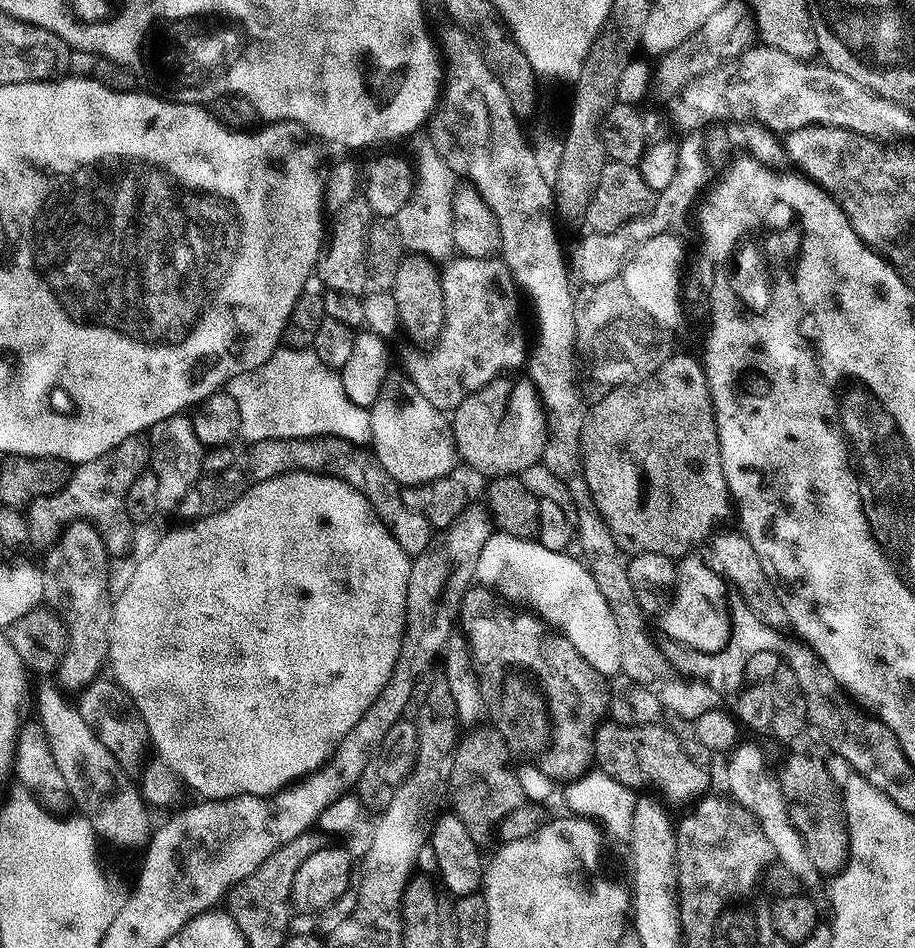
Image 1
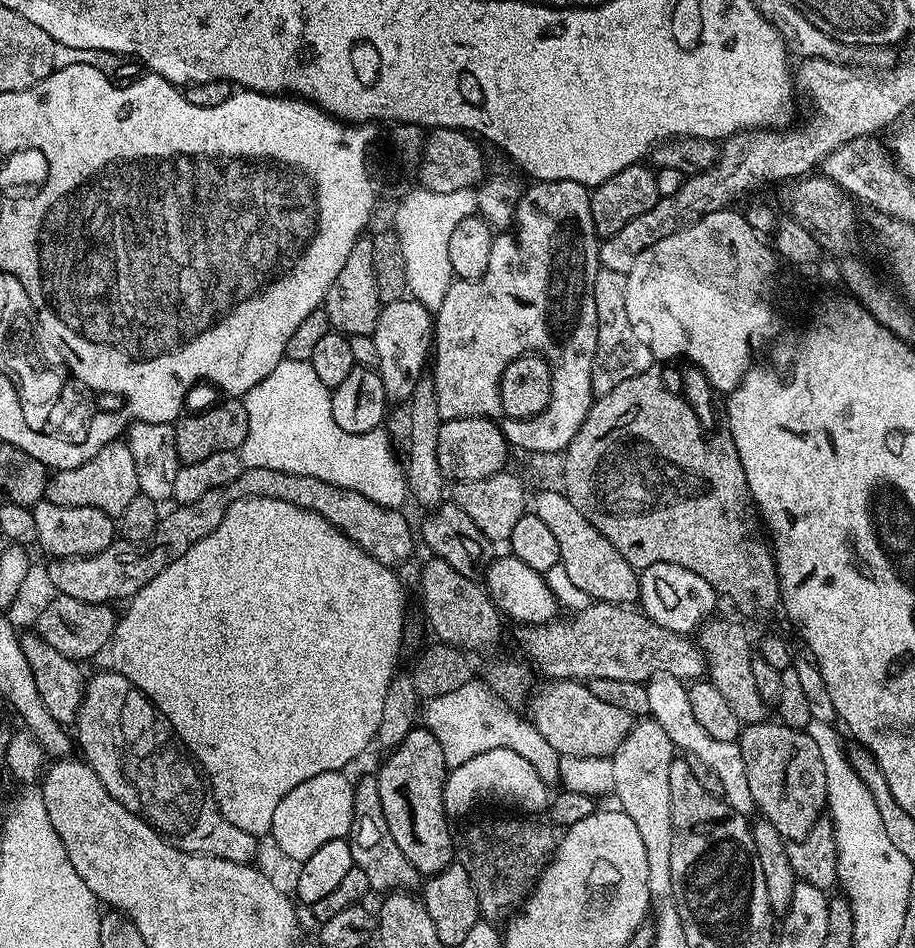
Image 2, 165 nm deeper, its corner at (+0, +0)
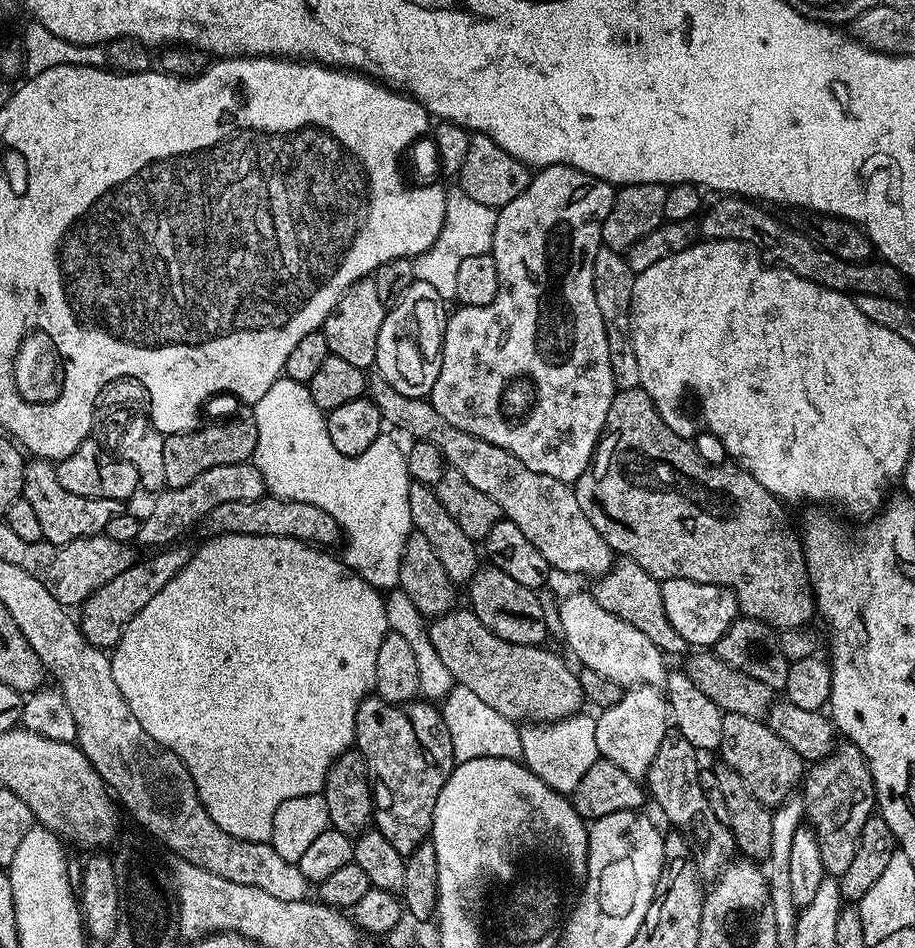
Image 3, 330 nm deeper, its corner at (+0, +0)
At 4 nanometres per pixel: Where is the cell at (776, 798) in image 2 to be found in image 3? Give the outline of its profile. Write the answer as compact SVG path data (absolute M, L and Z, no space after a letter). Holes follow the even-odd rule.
M724 713L718 752L724 755L723 763L744 779L754 798L761 800L765 806L783 805L793 795L791 792L801 787L806 775L806 761L787 742L778 738L763 719L754 716Z

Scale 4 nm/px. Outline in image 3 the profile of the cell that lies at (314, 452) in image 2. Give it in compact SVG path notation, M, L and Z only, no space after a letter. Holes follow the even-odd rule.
M276 380L274 386L270 386L270 390L266 390L266 394L262 394L260 401L254 405L254 412L258 442L251 463L255 464L262 474L265 489L271 495L281 496L284 500L310 502L334 517L345 533L351 532L352 544L356 548L350 549L348 556L352 559L357 573L351 572L342 561L335 560L328 553L331 551L310 544L307 540L298 540L295 536L259 536L227 532L224 536L205 539L205 544L189 555L188 561L174 574L174 578L170 578L170 582L166 582L166 586L162 586L162 590L158 590L158 594L154 594L154 598L150 598L150 602L146 602L146 606L138 610L138 614L134 614L122 638L116 647L111 649L110 659L114 682L118 682L118 690L122 690L122 696L126 698L134 718L140 723L142 730L150 734L150 738L154 738L163 748L169 748L174 754L178 754L178 758L182 758L194 778L200 801L202 806L206 806L210 818L214 818L214 822L218 822L218 826L222 826L222 830L226 830L226 834L234 838L250 842L268 842L271 841L274 830L274 810L278 810L278 806L282 806L282 802L290 798L323 793L324 783L328 781L328 772L331 771L332 765L353 747L360 706L373 695L376 687L374 669L378 663L378 650L390 631L385 597L376 593L376 588L391 590L399 585L402 554L414 529L408 497L408 458L405 449L400 449L388 434L380 435L366 451L356 456L347 456L340 452L328 433L325 409L317 406L307 383L302 380Z

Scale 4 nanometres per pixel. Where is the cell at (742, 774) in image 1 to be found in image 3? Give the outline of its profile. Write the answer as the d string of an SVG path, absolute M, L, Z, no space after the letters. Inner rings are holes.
M591 593L574 594L560 610L560 622L568 644L580 664L626 690L633 687L660 686L667 681L669 666L664 665L665 653L646 634L622 622L602 609Z

